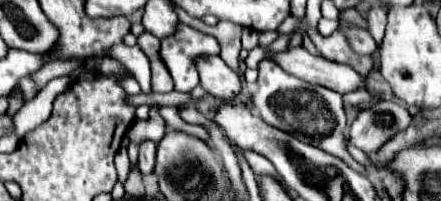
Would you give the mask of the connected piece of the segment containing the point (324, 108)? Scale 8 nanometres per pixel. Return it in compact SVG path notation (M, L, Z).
M260 61L258 71L260 75L258 75L258 93L254 95L254 107L258 109L260 117L266 123L296 135L296 139L304 143L312 143L344 159L354 171L364 173L362 165L358 165L346 151L346 139L342 135L342 129L346 127L346 115L344 115L344 103L340 93L334 93L326 87L316 87L312 83L304 83L302 79L296 79L286 71L282 71L272 61Z

